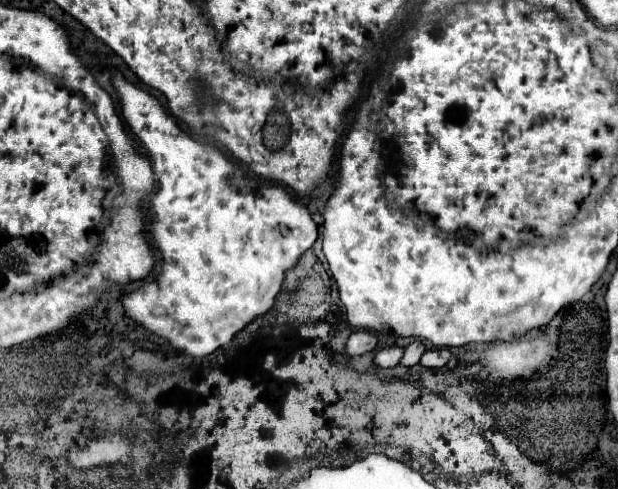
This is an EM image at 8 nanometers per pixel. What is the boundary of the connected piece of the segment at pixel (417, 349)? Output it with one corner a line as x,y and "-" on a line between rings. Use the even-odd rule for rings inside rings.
419,340
411,342
411,344
405,348
405,354
403,354
403,358
401,358
401,364
403,364
403,366
415,366
415,364
419,364
423,352
425,352
423,342
419,342

